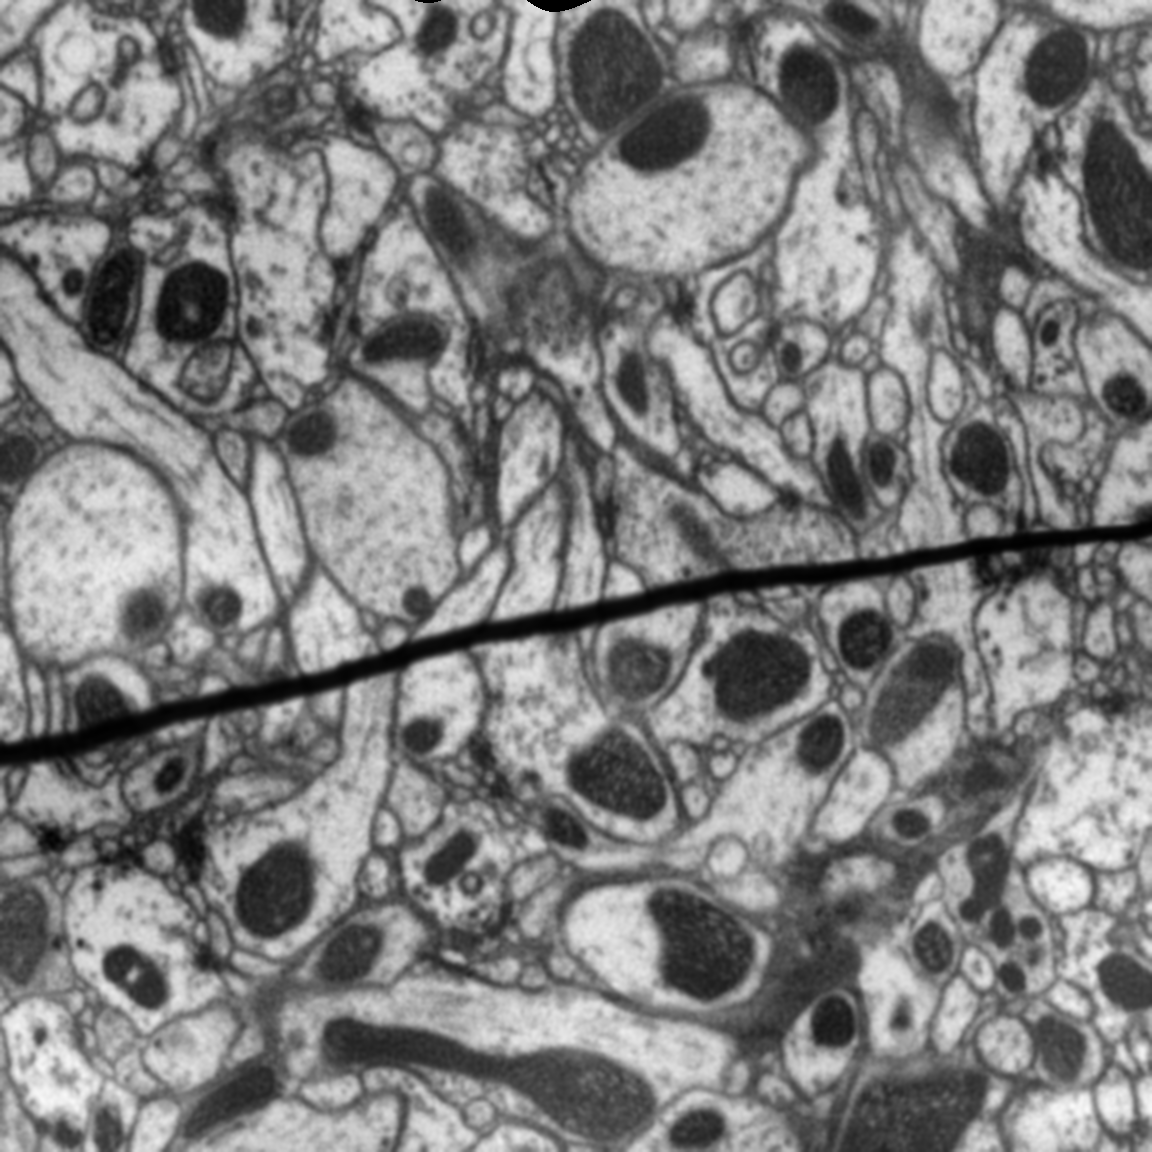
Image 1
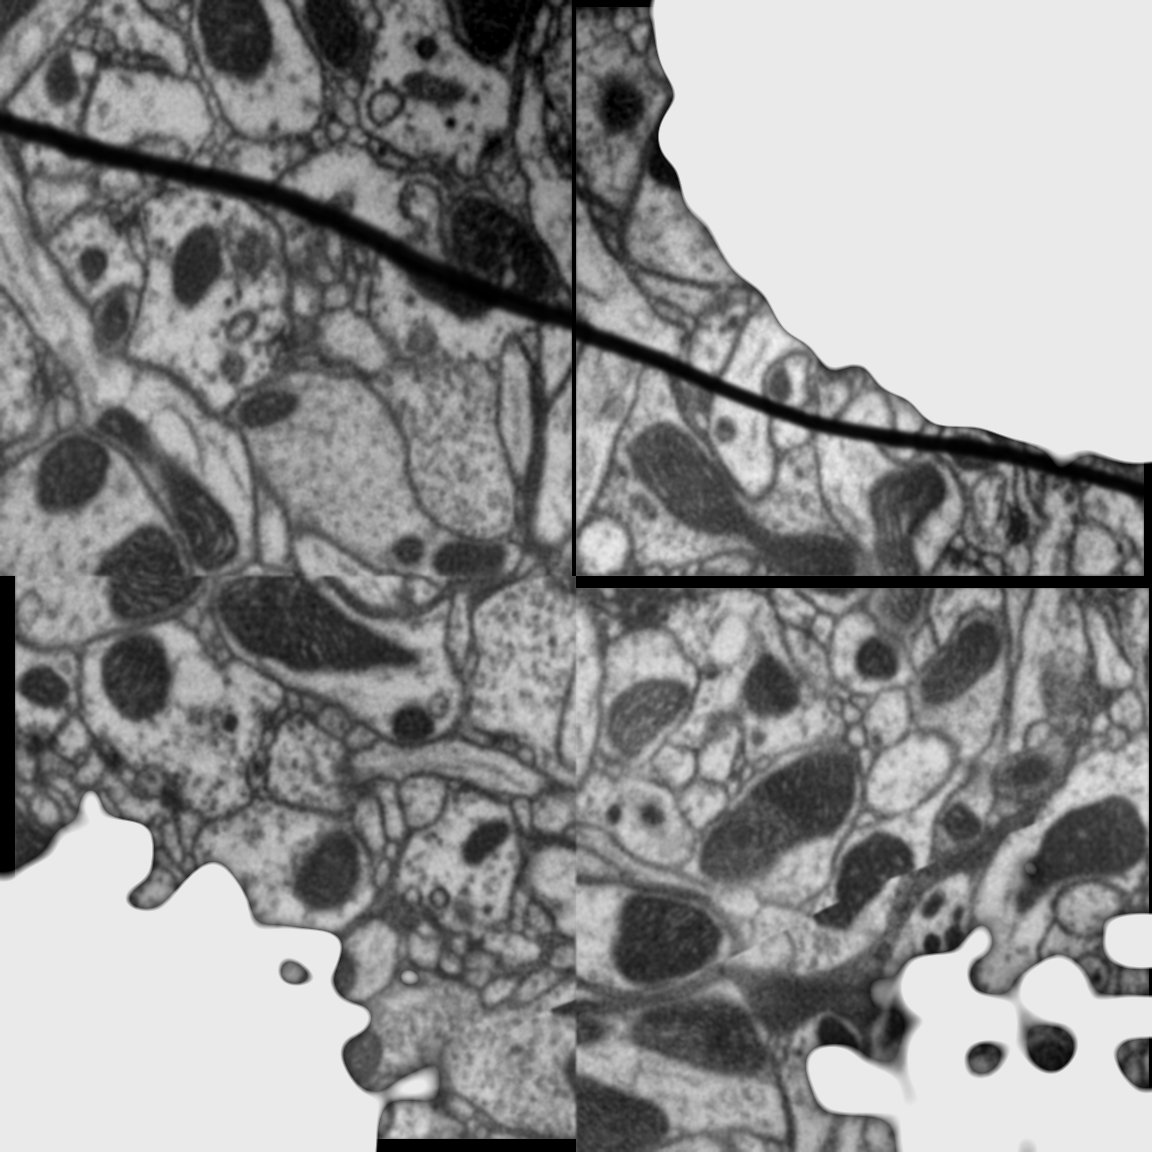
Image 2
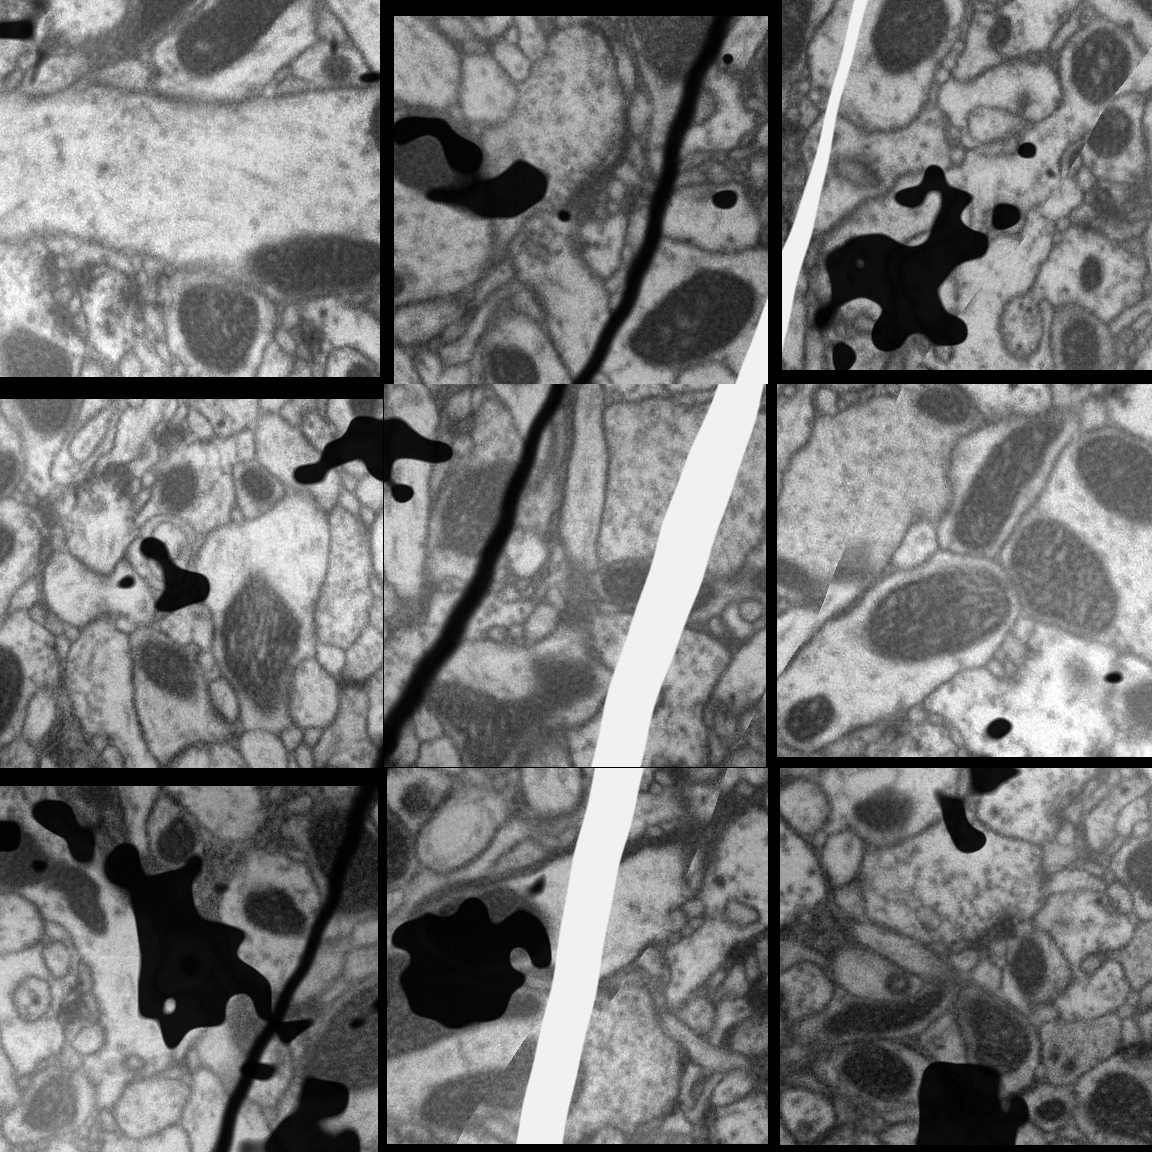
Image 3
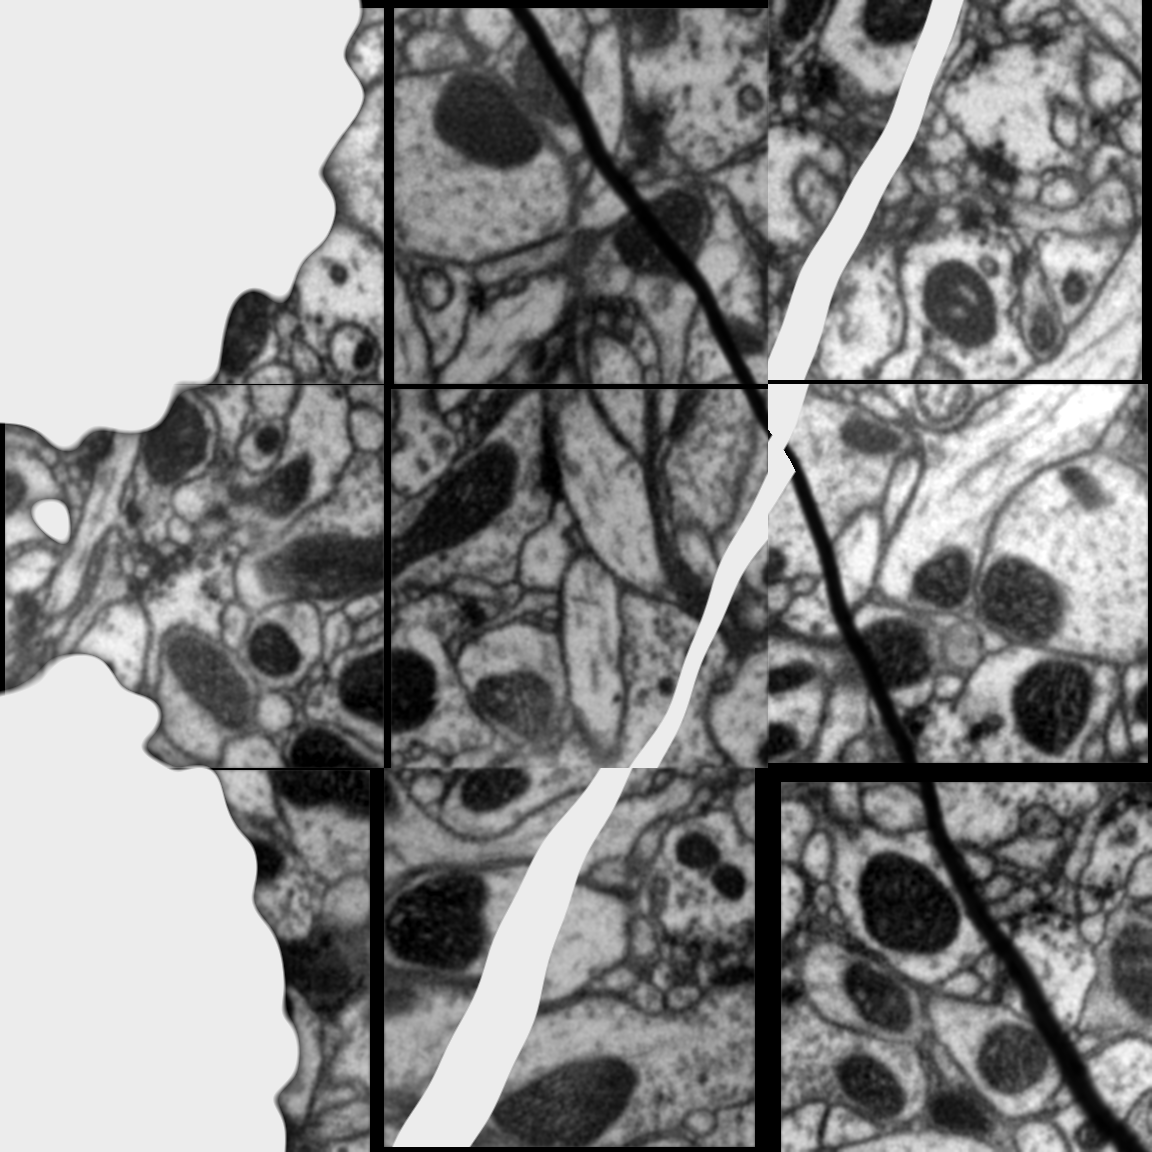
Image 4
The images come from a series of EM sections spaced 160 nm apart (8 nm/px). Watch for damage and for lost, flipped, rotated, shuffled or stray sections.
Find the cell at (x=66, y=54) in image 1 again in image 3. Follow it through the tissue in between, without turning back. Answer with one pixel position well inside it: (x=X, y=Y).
(x=1030, y=91)

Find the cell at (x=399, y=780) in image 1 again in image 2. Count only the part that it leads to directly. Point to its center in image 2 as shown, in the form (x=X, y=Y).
(x=422, y=797)

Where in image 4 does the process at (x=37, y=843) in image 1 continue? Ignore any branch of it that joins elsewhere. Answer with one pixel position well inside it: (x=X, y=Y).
(x=1149, y=877)

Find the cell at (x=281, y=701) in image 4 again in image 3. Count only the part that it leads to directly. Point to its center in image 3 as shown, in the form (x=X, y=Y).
(x=265, y=752)

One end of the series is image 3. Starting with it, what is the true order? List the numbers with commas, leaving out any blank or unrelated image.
3, 2, 4, 1

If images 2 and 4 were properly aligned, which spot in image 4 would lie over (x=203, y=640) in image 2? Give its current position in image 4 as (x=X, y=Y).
(x=976, y=672)

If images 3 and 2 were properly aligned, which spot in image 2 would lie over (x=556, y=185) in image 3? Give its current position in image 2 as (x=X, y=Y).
(x=598, y=169)

